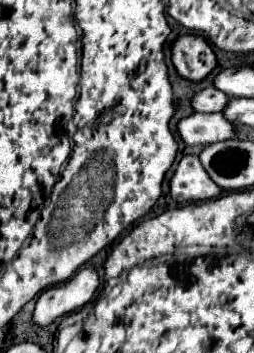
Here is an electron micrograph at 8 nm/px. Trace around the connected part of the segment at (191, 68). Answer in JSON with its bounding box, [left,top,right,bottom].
[171,34,217,82]

